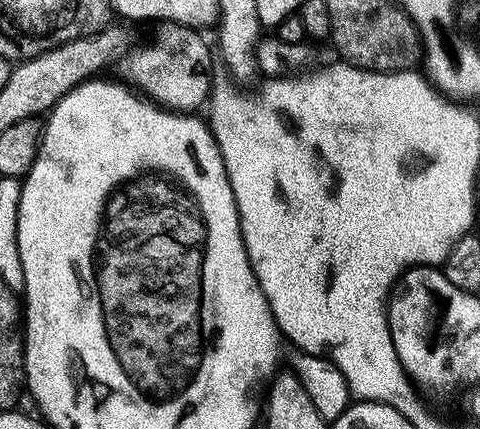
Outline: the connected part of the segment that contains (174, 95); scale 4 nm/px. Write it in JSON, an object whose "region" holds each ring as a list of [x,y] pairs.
{"region":[[[165,21],[153,42],[145,46],[129,49],[122,59],[124,66],[123,81],[129,87],[135,88],[145,98],[163,106],[165,110],[173,112],[196,112],[204,101],[209,101],[208,93],[212,90],[212,62],[208,59],[208,46],[204,43],[204,34],[197,32],[188,26],[182,26],[176,22]]]}

